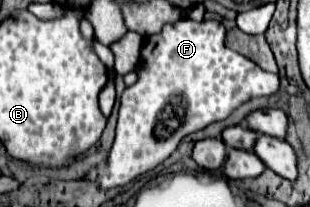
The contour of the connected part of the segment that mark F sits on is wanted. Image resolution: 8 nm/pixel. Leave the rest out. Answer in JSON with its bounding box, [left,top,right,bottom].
[99,19,279,189]

